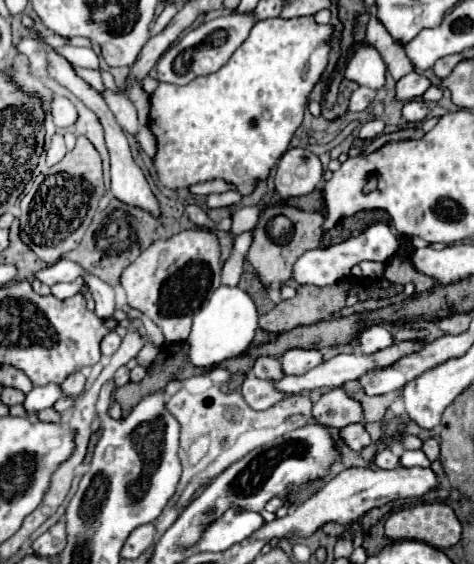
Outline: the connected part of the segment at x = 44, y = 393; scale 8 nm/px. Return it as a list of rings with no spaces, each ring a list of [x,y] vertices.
[[[44,384],[44,386],[36,386],[32,388],[28,394],[26,394],[26,400],[24,400],[24,408],[26,412],[34,410],[34,412],[40,412],[48,406],[54,406],[54,402],[62,398],[62,388],[60,384]]]

